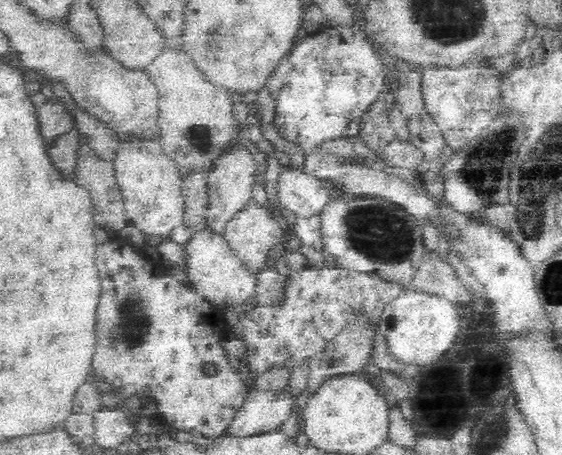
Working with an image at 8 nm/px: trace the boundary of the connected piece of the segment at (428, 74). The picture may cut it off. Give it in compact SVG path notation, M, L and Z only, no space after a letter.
M488 59L459 66L431 65L422 71L422 95L425 111L443 132L448 153L476 140L503 110L502 79L506 72L490 65Z

